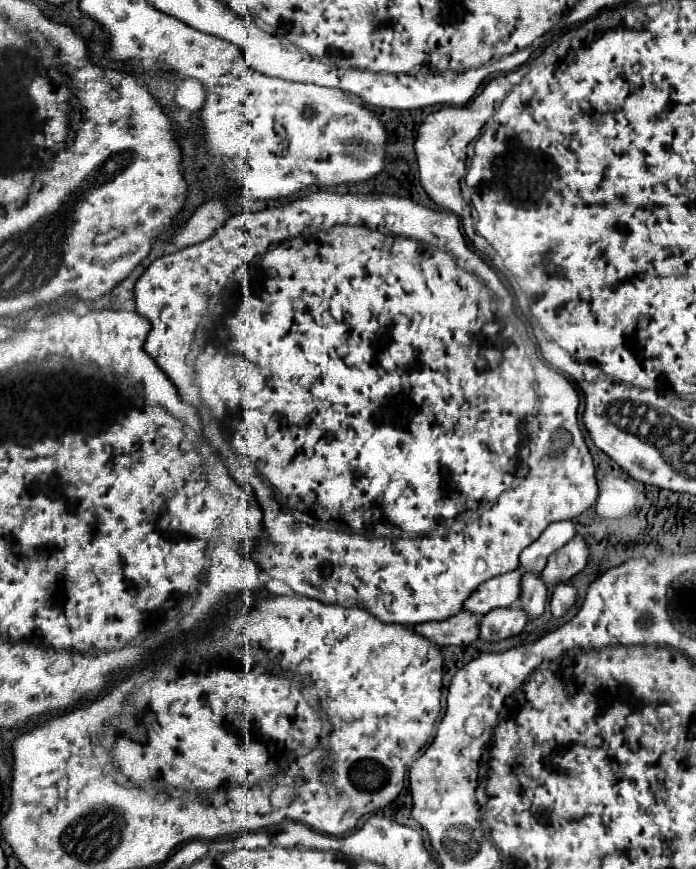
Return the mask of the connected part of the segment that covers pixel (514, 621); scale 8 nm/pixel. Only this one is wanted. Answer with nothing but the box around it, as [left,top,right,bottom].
[478,607,528,643]

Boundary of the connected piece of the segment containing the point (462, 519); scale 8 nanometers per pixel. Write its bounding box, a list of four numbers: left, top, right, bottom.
[134,191,598,625]

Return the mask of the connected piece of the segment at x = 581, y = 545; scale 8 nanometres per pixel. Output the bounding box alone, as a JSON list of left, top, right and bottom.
[542,535,588,585]

